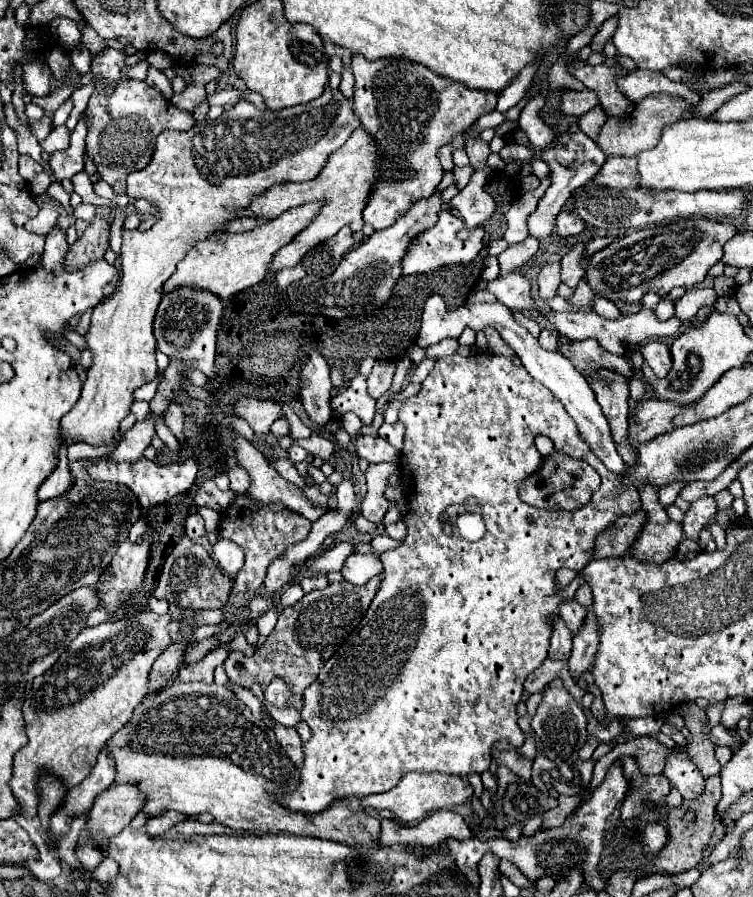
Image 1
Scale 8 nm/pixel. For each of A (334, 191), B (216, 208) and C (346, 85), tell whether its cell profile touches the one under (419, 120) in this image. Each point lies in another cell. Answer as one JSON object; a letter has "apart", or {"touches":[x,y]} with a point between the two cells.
{"A":{"touches":[376,169]},"B":{"touches":[354,113]},"C":{"touches":[354,81]}}

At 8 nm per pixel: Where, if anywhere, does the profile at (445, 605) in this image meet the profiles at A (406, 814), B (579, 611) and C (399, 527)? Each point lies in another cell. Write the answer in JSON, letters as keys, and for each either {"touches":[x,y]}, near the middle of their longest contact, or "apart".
{"A":{"touches":[416,772]},"B":{"touches":[561,601]},"C":{"touches":[406,529]}}

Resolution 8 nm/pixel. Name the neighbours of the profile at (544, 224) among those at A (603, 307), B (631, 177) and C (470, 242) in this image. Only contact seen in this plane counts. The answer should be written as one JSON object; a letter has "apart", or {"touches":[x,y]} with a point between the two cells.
{"A":"apart","B":{"touches":[599,168]},"C":"apart"}

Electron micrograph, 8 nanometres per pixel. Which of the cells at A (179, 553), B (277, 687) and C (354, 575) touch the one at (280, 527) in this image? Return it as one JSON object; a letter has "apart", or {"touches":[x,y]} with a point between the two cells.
{"A":{"touches":[232,585]},"B":"apart","C":"apart"}

